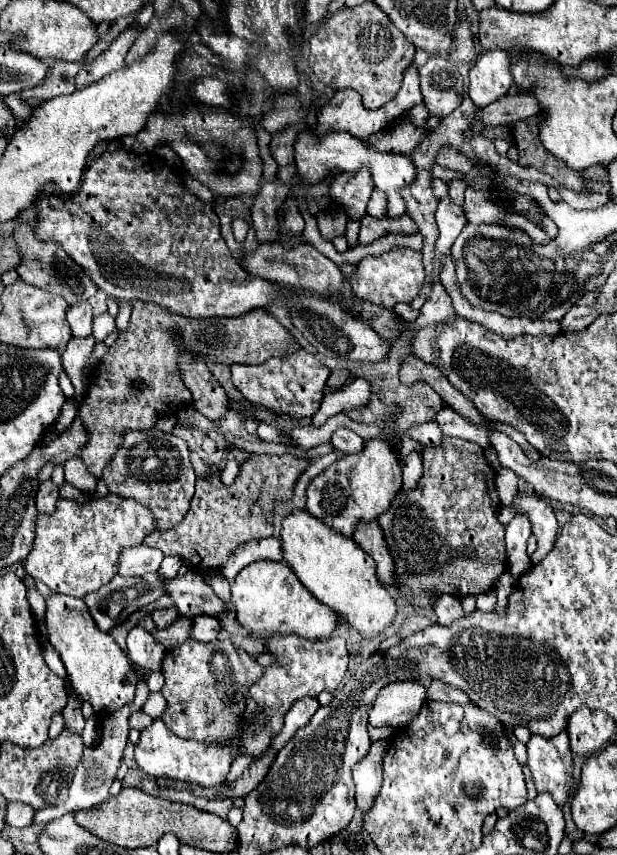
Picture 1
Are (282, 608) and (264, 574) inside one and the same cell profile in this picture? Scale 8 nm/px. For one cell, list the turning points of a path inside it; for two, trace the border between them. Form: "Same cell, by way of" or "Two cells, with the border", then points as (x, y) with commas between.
Same cell, by way of (264, 595)

